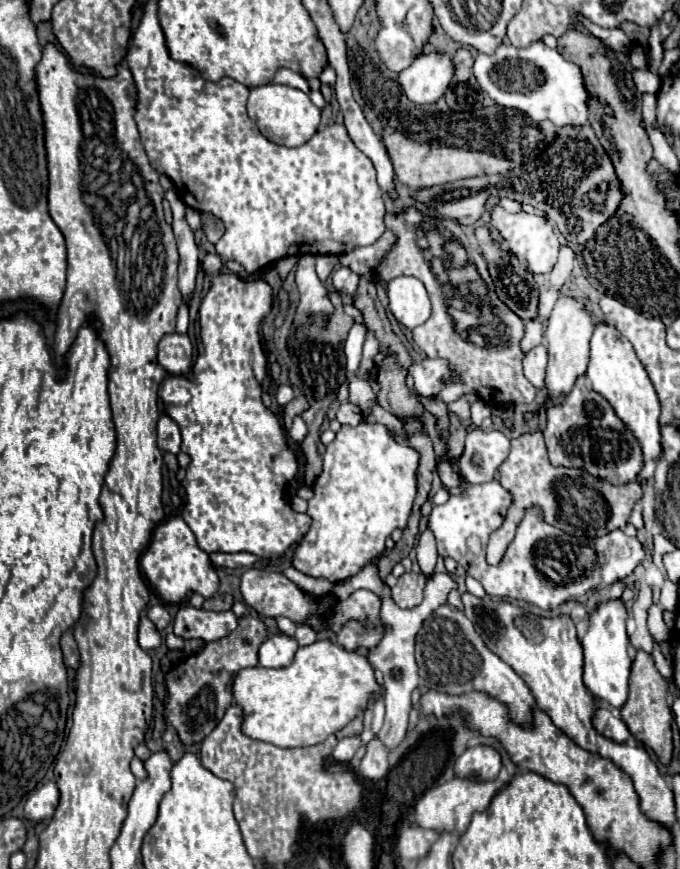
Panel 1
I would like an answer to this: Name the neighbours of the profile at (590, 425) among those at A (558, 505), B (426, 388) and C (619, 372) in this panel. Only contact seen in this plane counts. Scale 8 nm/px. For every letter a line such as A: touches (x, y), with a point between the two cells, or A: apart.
A: touches (580, 467)
B: apart
C: touches (617, 415)

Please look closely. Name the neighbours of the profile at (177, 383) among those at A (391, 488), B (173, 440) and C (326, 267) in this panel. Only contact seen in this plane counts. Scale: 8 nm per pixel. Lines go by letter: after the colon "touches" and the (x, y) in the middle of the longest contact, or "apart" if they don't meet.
A: touches (309, 527)
B: touches (177, 425)
C: apart

